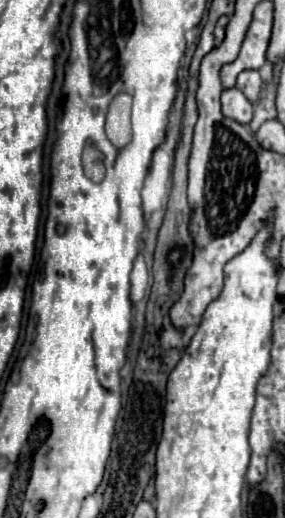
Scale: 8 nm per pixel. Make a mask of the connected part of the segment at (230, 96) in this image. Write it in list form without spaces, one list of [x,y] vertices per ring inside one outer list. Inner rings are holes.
[[[232,88],[222,92],[222,114],[240,124],[250,124],[254,110],[242,92],[238,88]]]

